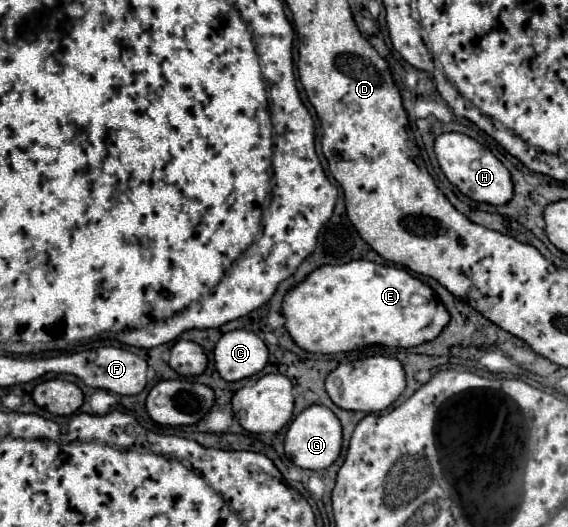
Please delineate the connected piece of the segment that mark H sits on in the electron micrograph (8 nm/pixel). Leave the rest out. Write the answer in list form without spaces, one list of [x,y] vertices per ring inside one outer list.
[[[457,132],[441,134],[435,140],[435,154],[437,154],[437,162],[439,162],[441,170],[445,172],[445,176],[449,178],[449,182],[455,184],[471,200],[487,202],[493,206],[503,206],[513,198],[513,182],[511,182],[509,170],[491,154],[491,150],[487,146],[479,144],[477,140],[473,140],[465,134],[457,134]]]

